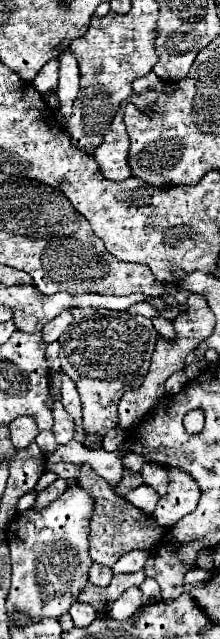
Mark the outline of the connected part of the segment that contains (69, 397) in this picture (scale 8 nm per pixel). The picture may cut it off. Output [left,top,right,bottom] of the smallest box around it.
[58,370,84,440]

